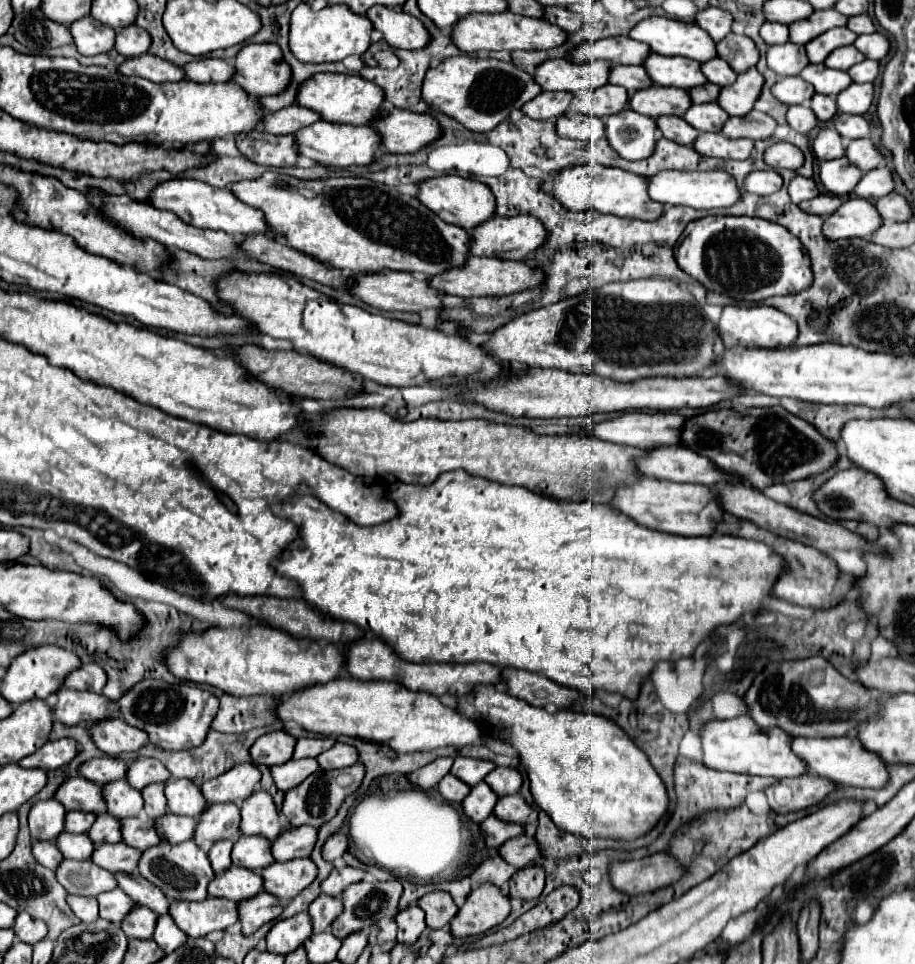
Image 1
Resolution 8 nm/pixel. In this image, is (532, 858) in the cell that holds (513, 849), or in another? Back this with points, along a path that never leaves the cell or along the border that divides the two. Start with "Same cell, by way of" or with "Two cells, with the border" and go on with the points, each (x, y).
Same cell, by way of (516, 859)

